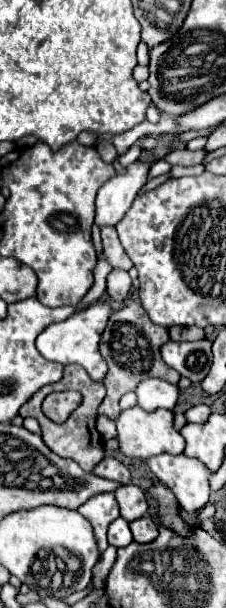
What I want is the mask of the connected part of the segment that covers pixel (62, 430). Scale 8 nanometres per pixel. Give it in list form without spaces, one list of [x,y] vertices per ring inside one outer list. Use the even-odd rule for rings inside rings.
[[[67,365],[67,367],[71,367],[71,371],[69,371],[71,383],[69,383],[69,385],[61,385],[61,383],[45,385],[45,389],[39,389],[27,403],[21,405],[19,415],[21,415],[21,417],[35,417],[35,419],[39,421],[41,431],[43,431],[41,437],[43,437],[45,445],[47,445],[53,453],[77,461],[83,471],[91,471],[91,469],[103,459],[103,441],[101,441],[101,437],[99,437],[99,433],[97,433],[97,429],[95,429],[95,419],[97,419],[97,407],[99,407],[99,403],[101,403],[103,397],[105,397],[105,387],[103,387],[103,383],[91,381],[91,377],[89,377],[89,375],[85,373],[85,369],[81,369],[79,365]],[[65,389],[75,389],[75,391],[79,391],[81,397],[83,397],[83,401],[81,401],[81,405],[69,415],[69,419],[67,419],[65,423],[55,423],[55,421],[51,421],[51,419],[47,419],[47,417],[43,415],[41,403],[43,403],[43,399],[45,399],[49,393],[53,393],[53,391],[65,391]]]

